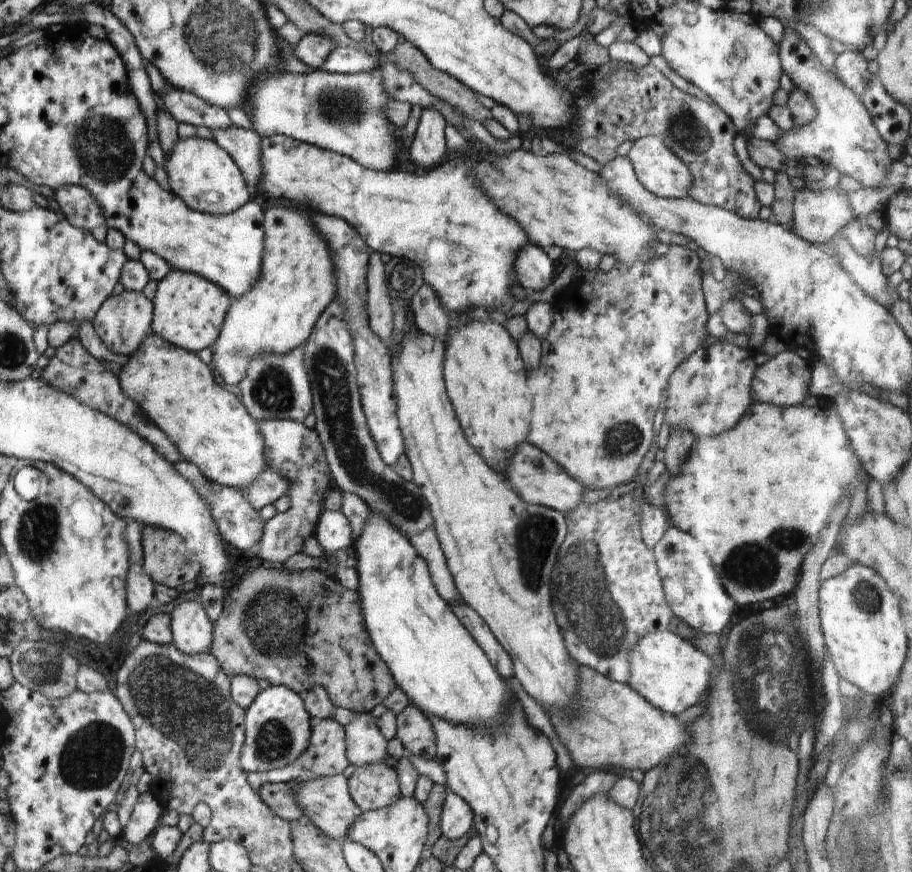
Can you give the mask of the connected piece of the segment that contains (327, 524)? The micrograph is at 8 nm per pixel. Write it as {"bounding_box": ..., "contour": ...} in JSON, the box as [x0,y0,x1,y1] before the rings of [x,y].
{"bounding_box":[316,510,352,555],"contour":[[[323,510],[316,526],[316,540],[327,555],[335,555],[352,544],[352,530],[346,516],[341,512]]]}

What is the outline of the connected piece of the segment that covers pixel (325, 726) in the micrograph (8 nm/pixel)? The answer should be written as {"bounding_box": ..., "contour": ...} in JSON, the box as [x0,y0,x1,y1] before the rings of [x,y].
{"bounding_box":[301,720,349,778],"contour":[[[338,720],[313,721],[308,749],[301,755],[305,773],[314,778],[344,773],[349,766],[345,731]]]}

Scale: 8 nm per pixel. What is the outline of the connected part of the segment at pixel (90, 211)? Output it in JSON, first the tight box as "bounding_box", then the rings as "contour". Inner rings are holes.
{"bounding_box":[54,185,106,231],"contour":[[[63,185],[60,188],[55,188],[54,194],[63,216],[76,228],[92,231],[92,229],[101,225],[106,227],[106,212],[104,212],[104,208],[100,208],[98,200],[94,200],[90,190],[86,190],[84,186]]]}

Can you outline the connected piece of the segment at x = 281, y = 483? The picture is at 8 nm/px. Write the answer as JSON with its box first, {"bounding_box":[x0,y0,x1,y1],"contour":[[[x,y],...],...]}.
{"bounding_box":[241,468,290,511],"contour":[[[266,468],[254,478],[254,482],[250,482],[250,486],[246,486],[241,492],[246,500],[250,500],[250,504],[260,511],[265,505],[274,505],[278,498],[287,495],[290,492],[290,484],[278,472]]]}

